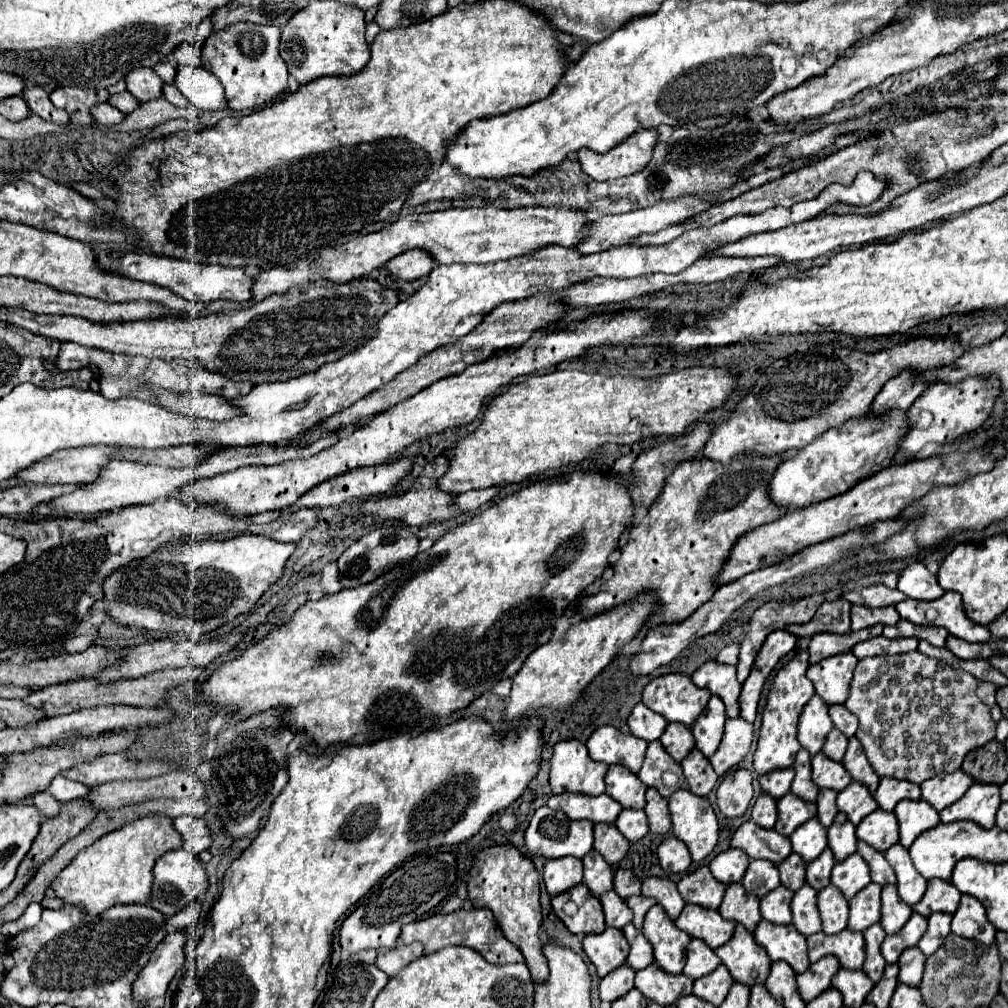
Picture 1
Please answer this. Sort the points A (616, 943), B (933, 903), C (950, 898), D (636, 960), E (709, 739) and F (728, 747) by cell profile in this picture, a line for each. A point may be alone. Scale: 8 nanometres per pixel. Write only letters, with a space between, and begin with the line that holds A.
A
B C
D
E
F

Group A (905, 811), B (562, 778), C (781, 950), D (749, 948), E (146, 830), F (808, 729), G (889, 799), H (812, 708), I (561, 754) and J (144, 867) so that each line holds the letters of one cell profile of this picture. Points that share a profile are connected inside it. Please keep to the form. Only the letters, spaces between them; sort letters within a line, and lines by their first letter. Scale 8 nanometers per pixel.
A
B I
C
D
E J
F H
G

